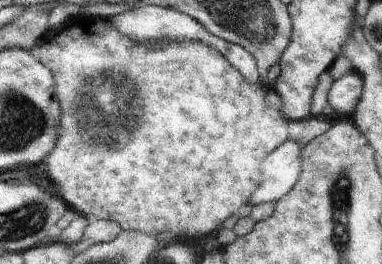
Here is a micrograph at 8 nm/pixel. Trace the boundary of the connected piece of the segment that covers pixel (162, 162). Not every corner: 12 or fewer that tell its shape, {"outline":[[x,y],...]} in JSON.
{"outline":[[67,18],[28,52],[74,215],[192,241],[290,136],[220,52]]}

